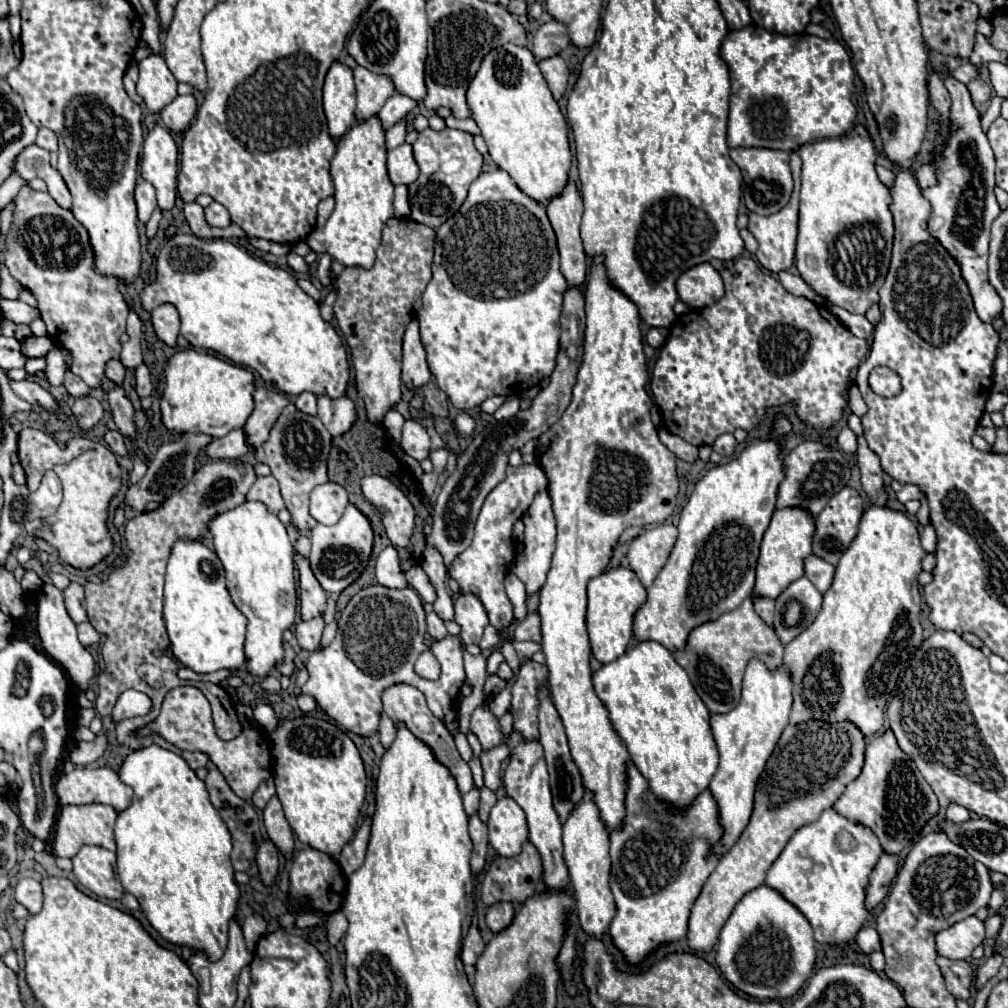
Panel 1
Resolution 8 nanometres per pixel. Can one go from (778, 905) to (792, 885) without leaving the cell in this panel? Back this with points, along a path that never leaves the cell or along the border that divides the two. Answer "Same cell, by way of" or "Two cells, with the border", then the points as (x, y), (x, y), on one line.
Two cells, with the border (765, 884), (773, 887), (775, 891), (779, 891), (787, 901), (793, 903), (805, 915), (813, 928), (814, 938), (818, 945)

